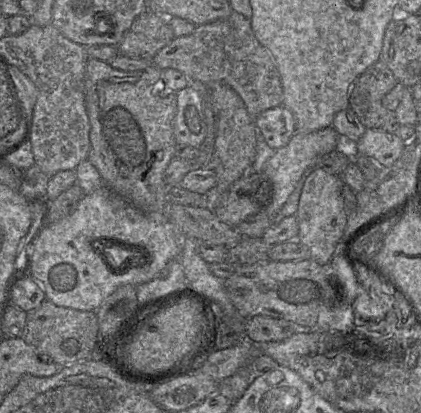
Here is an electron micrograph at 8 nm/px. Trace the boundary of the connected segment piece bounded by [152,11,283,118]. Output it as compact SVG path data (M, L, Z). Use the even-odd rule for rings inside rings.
M232 12L225 19L197 26L190 35L175 37L163 47L153 58L153 65L165 69L182 72L189 80L199 81L205 85L221 82L235 90L245 103L248 113L256 118L263 111L283 104L283 89L276 63L254 36L251 20L243 15Z

